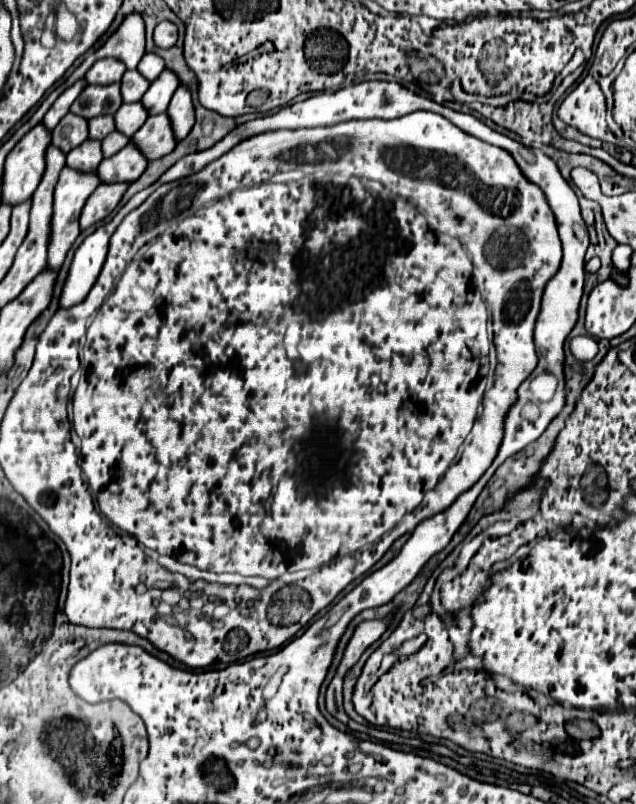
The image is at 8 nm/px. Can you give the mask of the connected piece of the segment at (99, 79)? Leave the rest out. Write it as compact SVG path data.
M101 59L97 61L85 75L85 81L89 85L111 85L111 83L119 83L121 77L125 73L125 67L121 65L121 61L113 61L113 59Z

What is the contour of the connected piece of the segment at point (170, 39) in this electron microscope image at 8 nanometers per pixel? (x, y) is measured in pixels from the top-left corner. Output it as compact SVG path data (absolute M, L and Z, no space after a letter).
M163 21L163 23L159 23L159 25L155 27L155 33L153 33L153 43L155 43L155 47L167 49L167 47L173 47L175 41L177 41L177 27L175 27L173 23Z

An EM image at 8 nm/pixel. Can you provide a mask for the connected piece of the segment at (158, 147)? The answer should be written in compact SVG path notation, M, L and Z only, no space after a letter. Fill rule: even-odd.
M167 113L149 117L141 125L141 129L131 137L131 141L137 145L141 155L145 155L145 159L149 159L149 161L171 153L177 145L173 141L173 131L171 131Z

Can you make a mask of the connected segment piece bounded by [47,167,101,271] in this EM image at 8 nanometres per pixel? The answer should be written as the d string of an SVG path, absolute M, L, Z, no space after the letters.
M65 169L59 175L59 181L55 185L55 195L53 195L53 217L51 217L51 233L49 233L49 253L47 253L47 269L57 271L63 265L63 259L67 251L71 249L73 241L79 235L79 213L87 201L87 197L93 193L93 189L99 185L95 173L77 173L73 169Z

